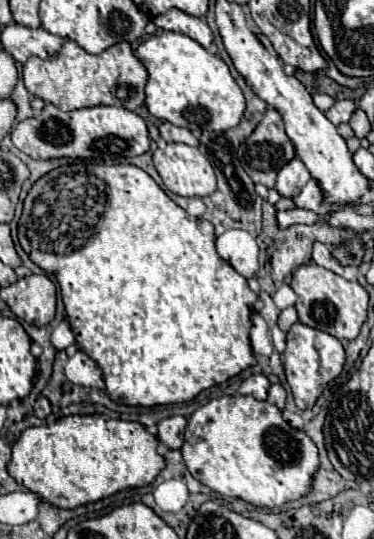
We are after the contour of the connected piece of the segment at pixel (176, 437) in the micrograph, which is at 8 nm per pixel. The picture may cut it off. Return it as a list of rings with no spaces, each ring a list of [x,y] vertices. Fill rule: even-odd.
[[[170,416],[158,422],[158,440],[166,444],[170,450],[176,450],[184,442],[186,418],[184,416]]]

